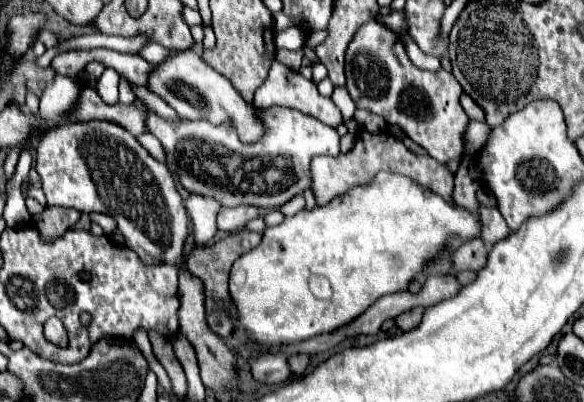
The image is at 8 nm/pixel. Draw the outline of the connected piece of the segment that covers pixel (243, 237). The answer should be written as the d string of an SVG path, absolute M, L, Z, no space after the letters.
M239 230L239 232L233 232L229 234L227 238L215 242L215 244L209 244L209 246L203 246L203 248L195 248L189 256L187 256L187 268L189 272L199 278L203 282L203 292L205 292L205 314L207 314L207 324L211 328L211 332L215 332L217 336L231 336L235 330L237 330L237 312L235 312L235 304L229 296L229 288L227 288L227 282L229 282L229 272L231 272L231 266L233 262L243 254L243 252L249 252L253 250L261 240L261 234L259 232L247 232L247 230Z

